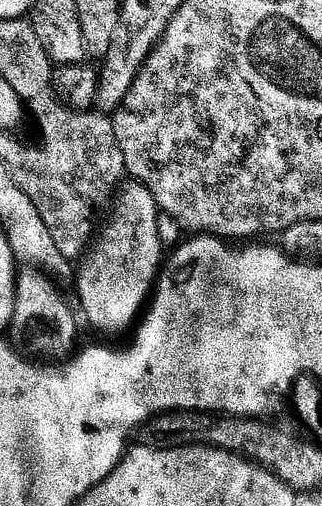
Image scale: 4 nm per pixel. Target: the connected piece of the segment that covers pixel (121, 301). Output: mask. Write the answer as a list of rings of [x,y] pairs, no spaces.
[[[127,181],[113,199],[113,210],[114,215],[107,220],[106,227],[104,222],[97,231],[78,270],[78,298],[82,301],[82,310],[98,330],[126,330],[139,321],[164,262],[162,234],[158,231],[160,211],[146,183]]]

